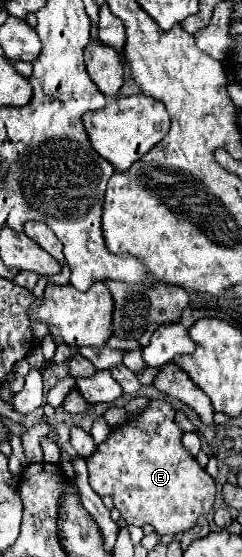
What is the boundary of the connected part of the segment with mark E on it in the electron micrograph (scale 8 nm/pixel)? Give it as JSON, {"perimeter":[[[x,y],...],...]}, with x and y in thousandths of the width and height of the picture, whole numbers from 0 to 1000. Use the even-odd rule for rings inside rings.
{"perimeter":[[[620,720],[595,741],[479,767],[355,824],[388,882],[413,892],[455,889],[521,939],[570,946],[620,939],[653,961],[727,961],[785,950],[826,925],[876,914],[893,889],[884,860],[752,803],[752,774],[719,763],[719,745],[702,724]]]}

